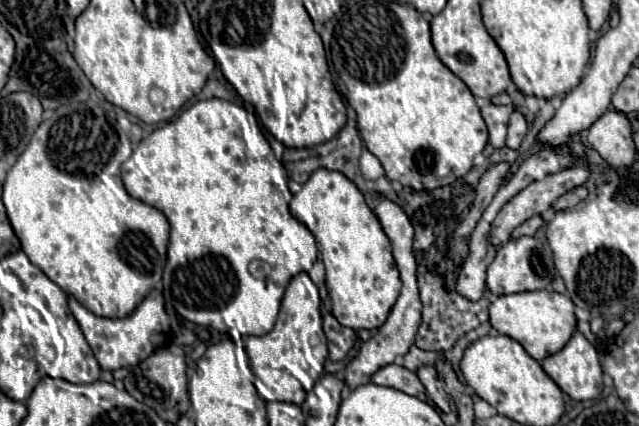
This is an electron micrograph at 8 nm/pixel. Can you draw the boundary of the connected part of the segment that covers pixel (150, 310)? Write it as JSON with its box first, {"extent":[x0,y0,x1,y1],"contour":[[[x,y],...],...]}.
{"extent":[68,290,173,370],"contour":[[[152,290],[138,304],[138,308],[122,320],[94,316],[90,310],[86,310],[82,304],[78,304],[76,298],[72,298],[72,296],[70,296],[68,304],[70,304],[70,310],[72,310],[76,322],[80,324],[82,334],[86,336],[102,370],[118,370],[124,366],[138,364],[138,362],[146,360],[160,346],[167,346],[173,341],[168,340],[168,334],[170,334],[169,316],[164,309],[164,298],[160,290]]]}

